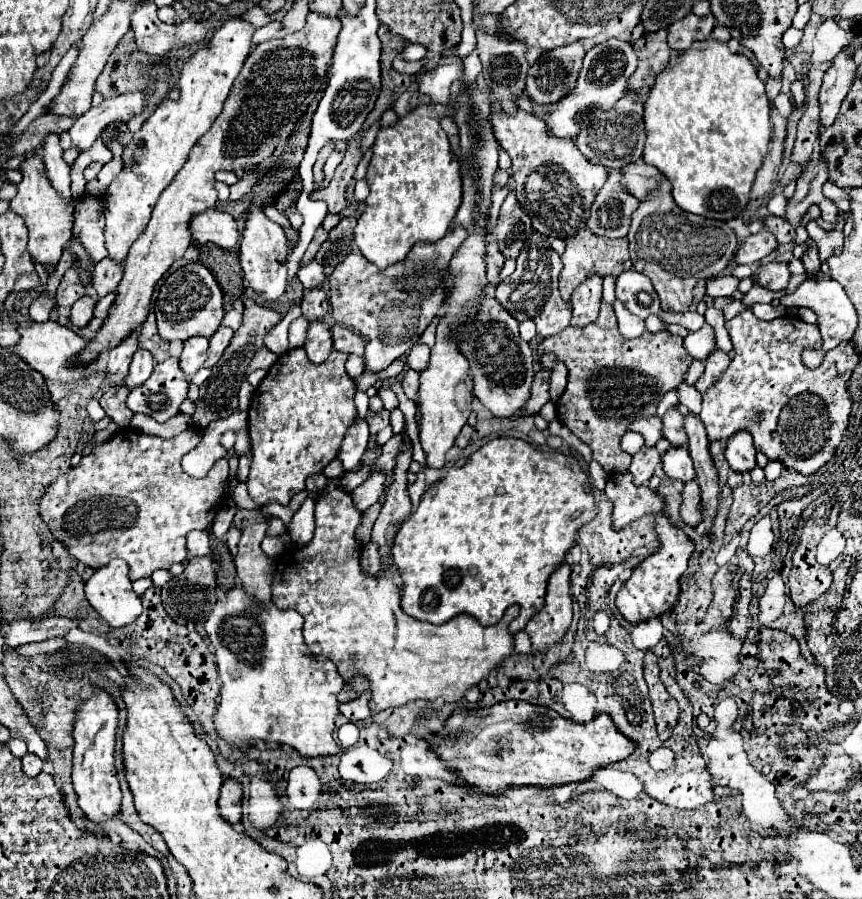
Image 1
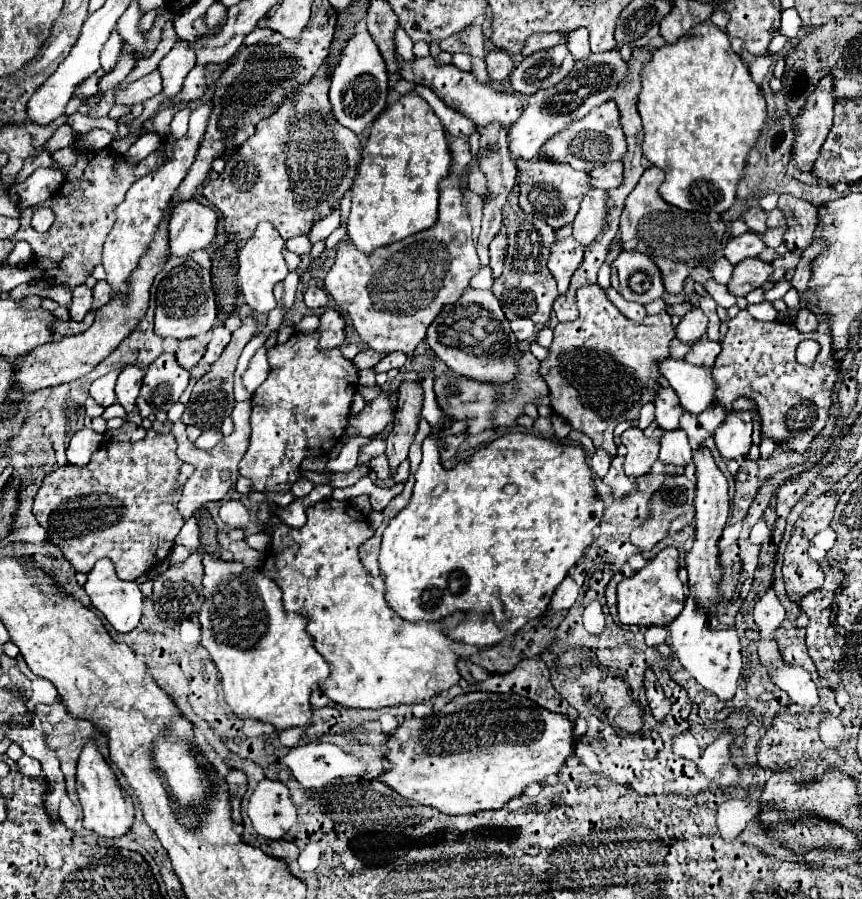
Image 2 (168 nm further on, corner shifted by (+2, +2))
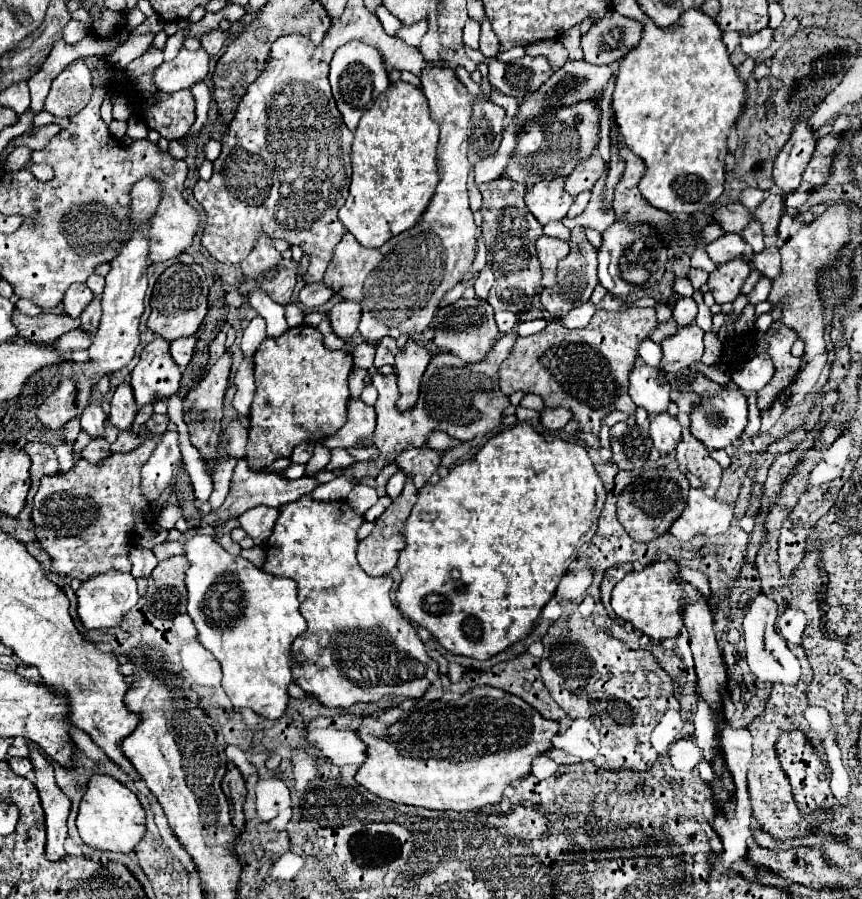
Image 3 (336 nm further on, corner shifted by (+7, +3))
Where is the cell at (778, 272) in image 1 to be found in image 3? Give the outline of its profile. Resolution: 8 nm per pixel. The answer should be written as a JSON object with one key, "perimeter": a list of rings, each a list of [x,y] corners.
{"perimeter":[[[733,258],[731,262],[721,264],[713,274],[709,274],[709,292],[713,294],[717,304],[725,304],[725,302],[733,302],[739,294],[741,288],[747,280],[751,272],[751,266],[747,260]]]}

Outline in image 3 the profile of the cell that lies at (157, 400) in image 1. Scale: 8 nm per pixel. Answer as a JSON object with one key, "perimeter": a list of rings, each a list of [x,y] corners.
{"perimeter":[[[155,338],[149,342],[139,358],[139,364],[131,372],[131,386],[137,408],[147,404],[165,402],[179,390],[181,372],[169,354],[169,342]]]}

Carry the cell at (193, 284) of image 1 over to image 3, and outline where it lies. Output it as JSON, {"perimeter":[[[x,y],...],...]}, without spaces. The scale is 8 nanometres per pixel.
{"perimeter":[[[177,262],[169,266],[157,278],[151,294],[151,316],[147,320],[149,330],[163,336],[167,342],[173,342],[183,336],[193,336],[207,314],[207,294],[209,294],[207,276],[199,264]]]}

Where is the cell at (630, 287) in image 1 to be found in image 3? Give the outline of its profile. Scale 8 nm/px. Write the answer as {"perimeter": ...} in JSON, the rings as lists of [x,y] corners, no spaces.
{"perimeter":[[[615,220],[615,224],[603,232],[603,246],[599,248],[599,282],[615,296],[635,294],[643,288],[655,286],[665,272],[667,264],[667,250],[655,238],[651,226],[643,224],[631,228],[629,224]]]}

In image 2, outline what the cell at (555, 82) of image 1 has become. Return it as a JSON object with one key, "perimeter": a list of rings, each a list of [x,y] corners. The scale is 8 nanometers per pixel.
{"perimeter":[[[556,45],[546,51],[538,51],[524,57],[522,63],[512,71],[510,85],[514,91],[532,95],[540,89],[558,85],[574,67],[574,57],[566,45]]]}

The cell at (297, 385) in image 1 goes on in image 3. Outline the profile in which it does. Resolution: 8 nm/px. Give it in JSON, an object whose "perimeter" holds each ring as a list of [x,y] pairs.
{"perimeter":[[[297,326],[289,328],[279,338],[265,338],[255,352],[255,400],[249,412],[249,442],[247,442],[247,464],[255,472],[263,472],[269,468],[279,456],[291,456],[297,444],[319,444],[327,436],[335,434],[345,424],[347,402],[349,402],[349,386],[347,378],[353,370],[353,358],[343,350],[327,350],[321,342],[321,332],[313,326]]]}

